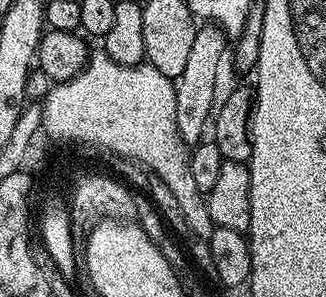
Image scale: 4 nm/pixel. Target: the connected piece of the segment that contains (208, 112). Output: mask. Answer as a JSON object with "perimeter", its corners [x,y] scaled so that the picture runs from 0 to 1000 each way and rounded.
{"perimeter":[[[647,77],[617,81],[601,101],[601,128],[577,189],[571,226],[558,239],[552,263],[537,276],[540,343],[534,347],[534,401],[546,414],[546,455],[558,465],[564,485],[580,495],[598,495],[629,471],[632,448],[626,448],[626,431],[635,421],[641,431],[644,397],[653,391],[656,357],[669,340],[669,323],[663,327],[663,269],[675,259],[675,202],[693,192],[687,148],[693,148],[693,128],[684,104],[666,84]]]}

